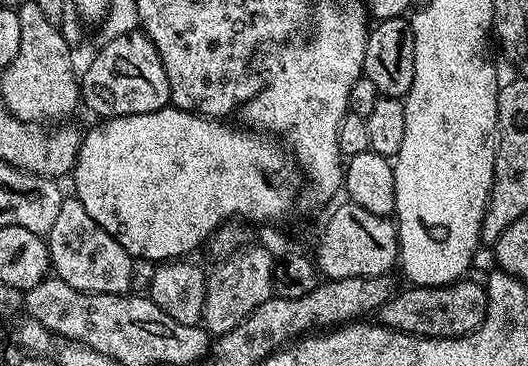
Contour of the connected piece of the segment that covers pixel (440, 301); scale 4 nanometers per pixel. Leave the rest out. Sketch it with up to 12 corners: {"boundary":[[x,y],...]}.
{"boundary":[[469,277],[398,290],[382,327],[458,339],[485,320],[488,290]]}

